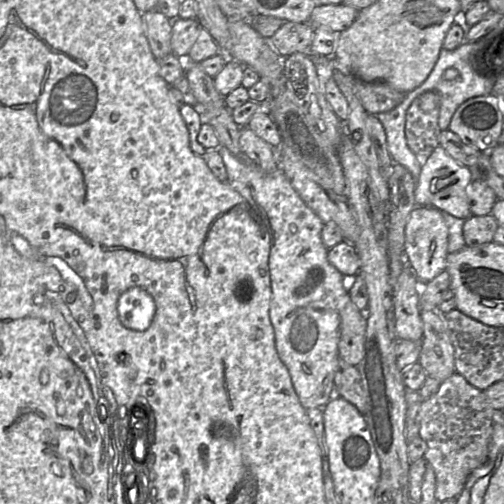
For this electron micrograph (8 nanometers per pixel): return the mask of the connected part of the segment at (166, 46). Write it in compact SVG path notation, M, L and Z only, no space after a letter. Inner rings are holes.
M157 9L142 13L143 30L156 59L161 59L172 53L172 23L173 20L167 18Z

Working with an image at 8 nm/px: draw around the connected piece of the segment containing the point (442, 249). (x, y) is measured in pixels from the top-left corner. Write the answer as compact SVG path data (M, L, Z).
M416 206L405 227L404 258L420 282L429 282L447 267L448 227L442 212L432 206Z

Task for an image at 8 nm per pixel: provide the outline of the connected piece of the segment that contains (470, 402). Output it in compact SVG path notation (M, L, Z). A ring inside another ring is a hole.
M453 373L450 377L442 381L438 391L430 398L423 400L419 409L419 436L426 442L427 450L424 453L424 458L430 463L434 470L436 490L435 498L438 503L445 500L455 499L463 491L469 475L478 467L482 466L488 459L488 446L493 433L493 425L495 423L495 412L502 412L493 409L486 400L484 392L469 384L466 379L458 373Z

